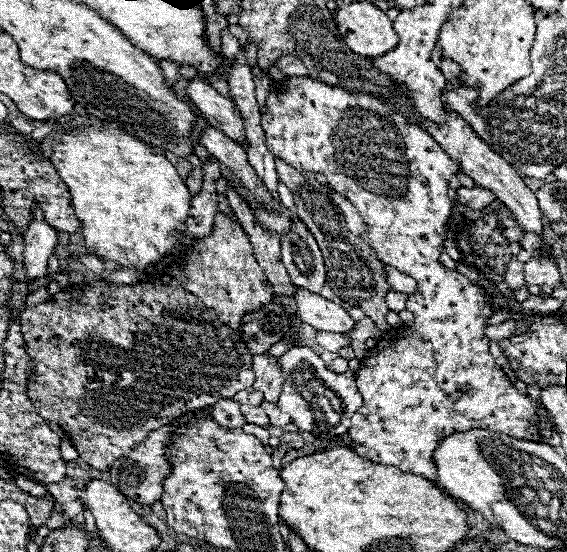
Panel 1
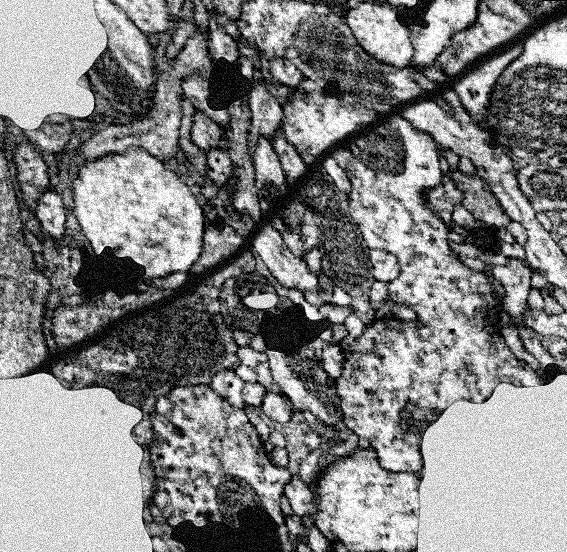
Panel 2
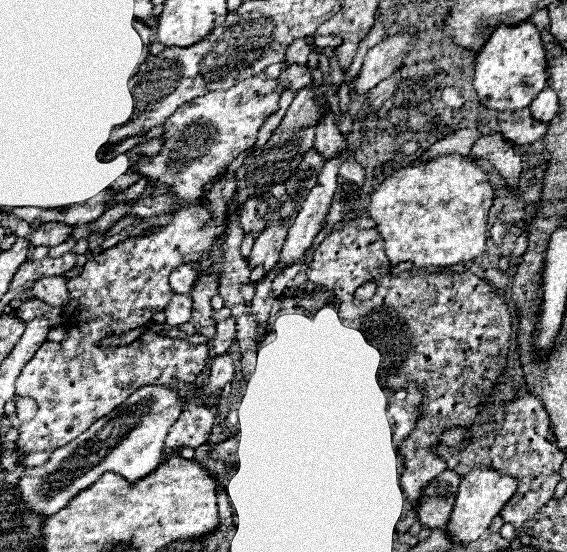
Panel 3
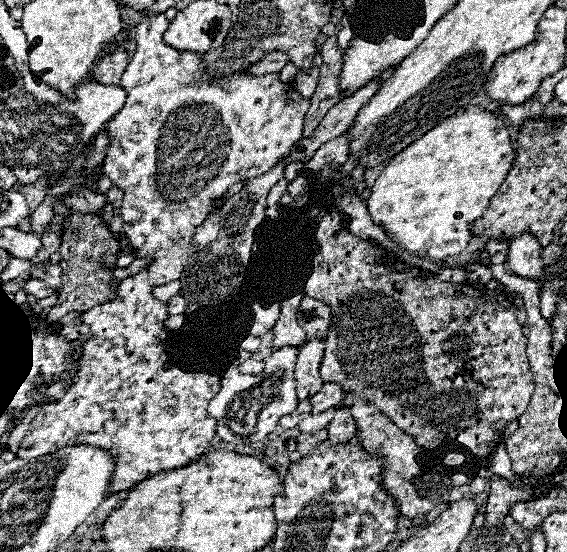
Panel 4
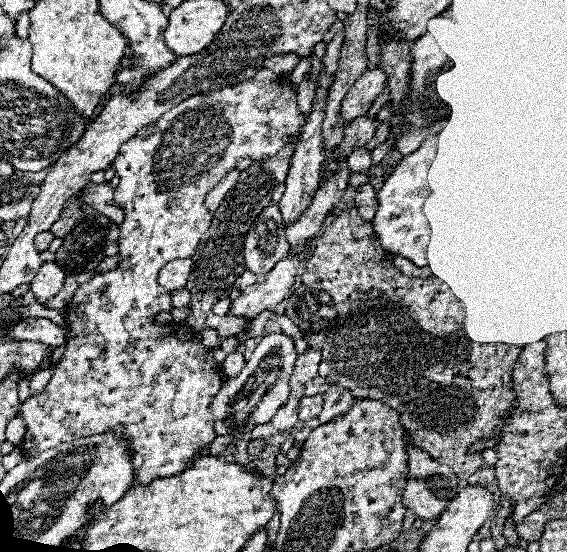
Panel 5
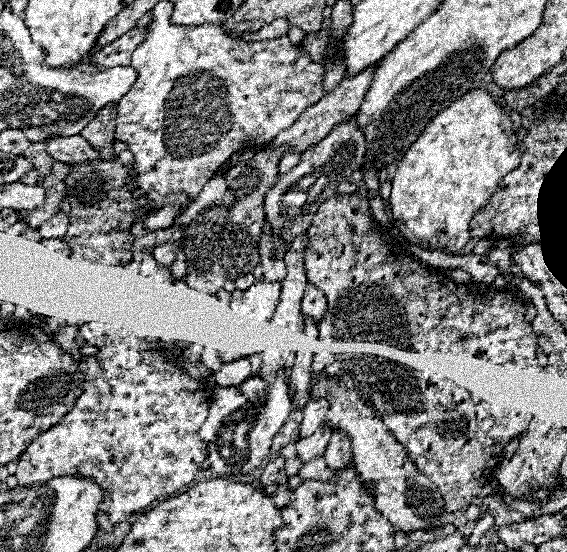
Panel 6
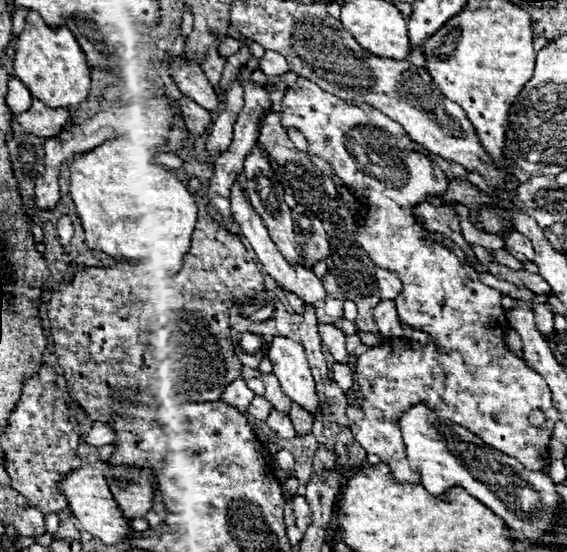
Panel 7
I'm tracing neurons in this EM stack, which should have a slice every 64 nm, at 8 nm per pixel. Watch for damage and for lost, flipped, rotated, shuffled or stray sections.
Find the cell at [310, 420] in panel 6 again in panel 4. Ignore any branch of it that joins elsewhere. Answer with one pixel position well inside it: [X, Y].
[329, 397]

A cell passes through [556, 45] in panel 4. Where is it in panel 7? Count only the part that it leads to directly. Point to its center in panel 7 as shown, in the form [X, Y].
[48, 61]

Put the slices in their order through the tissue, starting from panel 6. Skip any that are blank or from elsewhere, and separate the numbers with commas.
6, 4, 1, 5, 2, 7, 3

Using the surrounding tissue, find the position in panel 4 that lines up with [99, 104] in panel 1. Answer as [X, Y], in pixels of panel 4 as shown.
[460, 91]

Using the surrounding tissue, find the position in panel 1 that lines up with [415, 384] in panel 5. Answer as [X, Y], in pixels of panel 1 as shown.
[147, 390]

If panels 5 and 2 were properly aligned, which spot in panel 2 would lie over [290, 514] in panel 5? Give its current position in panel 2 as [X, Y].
[271, 507]

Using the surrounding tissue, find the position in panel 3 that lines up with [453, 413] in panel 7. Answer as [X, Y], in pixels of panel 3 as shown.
[115, 405]

